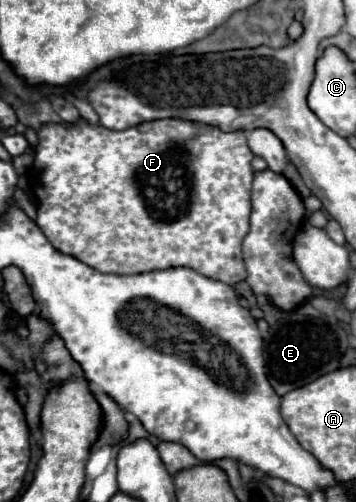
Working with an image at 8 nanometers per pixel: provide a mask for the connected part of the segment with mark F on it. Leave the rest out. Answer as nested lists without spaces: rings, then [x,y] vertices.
[[[79,118],[69,128],[65,124],[43,124],[37,130],[39,142],[33,148],[35,158],[27,172],[29,188],[37,202],[37,224],[47,236],[47,240],[63,254],[69,254],[77,258],[79,262],[95,268],[103,274],[143,274],[153,270],[167,270],[167,268],[193,268],[199,274],[225,282],[225,284],[237,284],[247,276],[243,256],[241,256],[241,242],[249,232],[249,214],[251,214],[251,182],[253,182],[253,152],[247,146],[247,134],[243,130],[235,132],[221,132],[215,126],[203,124],[203,122],[189,122],[179,118],[165,118],[165,120],[151,120],[137,126],[131,126],[127,130],[109,130],[101,124],[89,124],[85,118]]]

